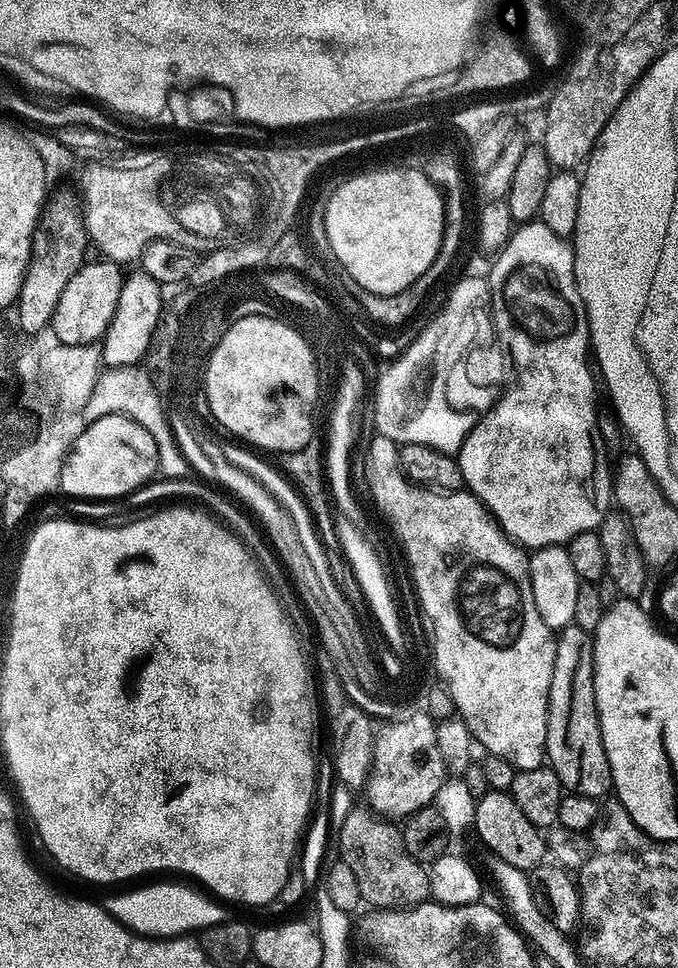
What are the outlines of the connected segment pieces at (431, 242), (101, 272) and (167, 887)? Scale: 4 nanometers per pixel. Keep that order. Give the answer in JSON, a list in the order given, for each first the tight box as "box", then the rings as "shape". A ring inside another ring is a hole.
[{"box":[328,171,444,296],"shape":[[[361,171],[358,176],[349,175],[344,178],[344,188],[340,188],[340,192],[336,192],[336,200],[332,200],[332,204],[328,207],[328,232],[330,233],[330,243],[336,244],[334,254],[337,256],[338,262],[350,272],[350,277],[354,278],[358,285],[369,292],[383,296],[398,294],[398,290],[406,290],[406,286],[410,286],[419,276],[426,274],[430,262],[434,262],[440,249],[444,226],[444,198],[440,195],[439,190],[432,185],[430,178],[422,172],[384,172],[373,176],[371,173]]]},{"box":[50,258,125,347],"shape":[[[96,258],[93,264],[92,261],[83,264],[74,274],[74,278],[66,282],[66,290],[62,290],[62,298],[58,298],[58,306],[54,310],[50,325],[50,332],[56,335],[55,339],[70,347],[86,347],[103,341],[106,330],[118,310],[118,298],[122,294],[124,277],[125,273],[121,265],[107,258]]]},{"box":[104,882,228,939],"shape":[[[174,882],[148,884],[110,897],[107,902],[104,902],[104,907],[106,912],[111,914],[112,919],[128,931],[159,939],[201,932],[228,918],[228,912],[225,912],[222,908],[224,906],[219,901],[213,900],[193,885],[190,886]]]}]

